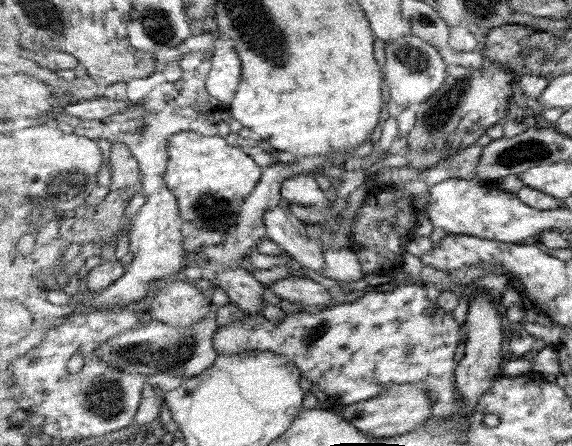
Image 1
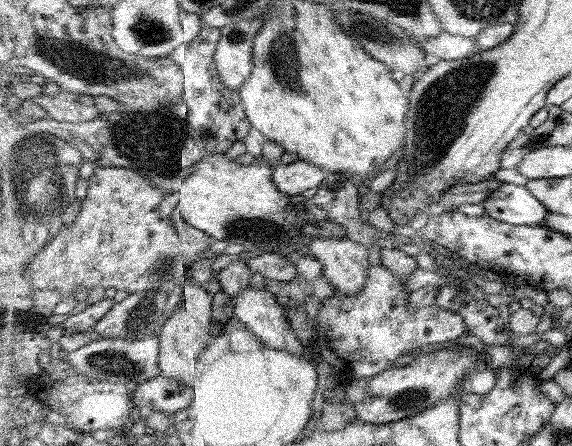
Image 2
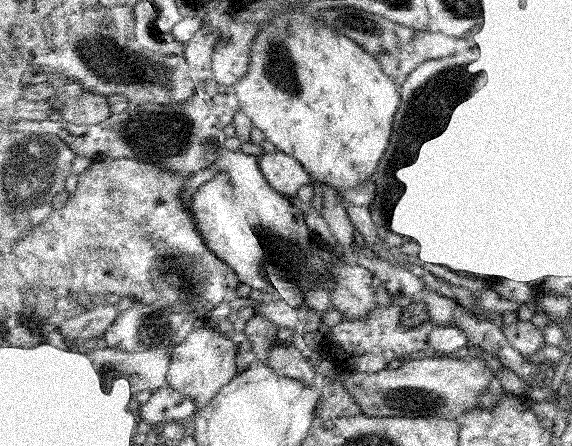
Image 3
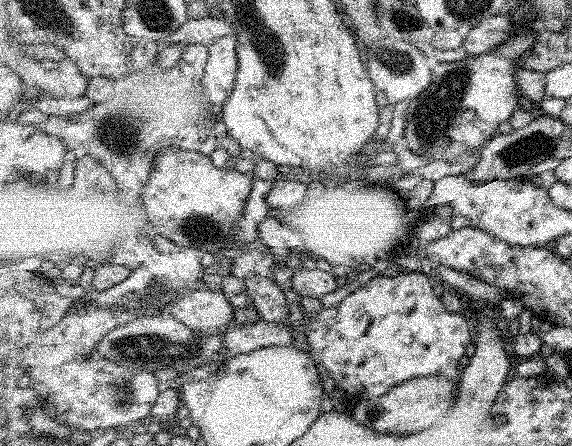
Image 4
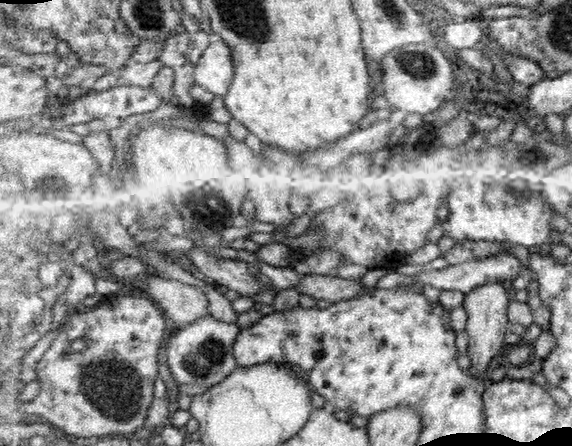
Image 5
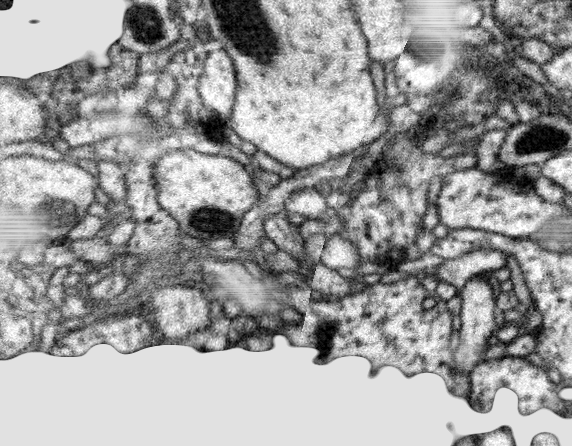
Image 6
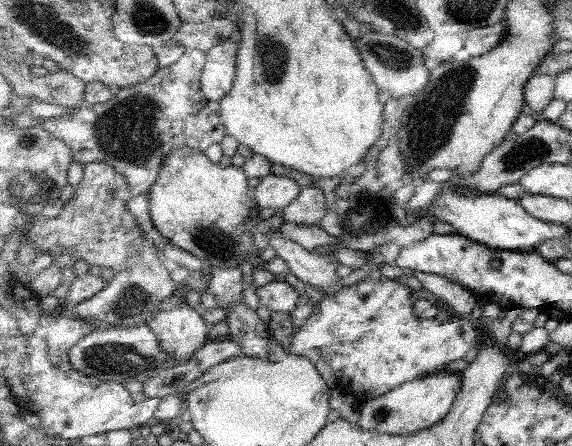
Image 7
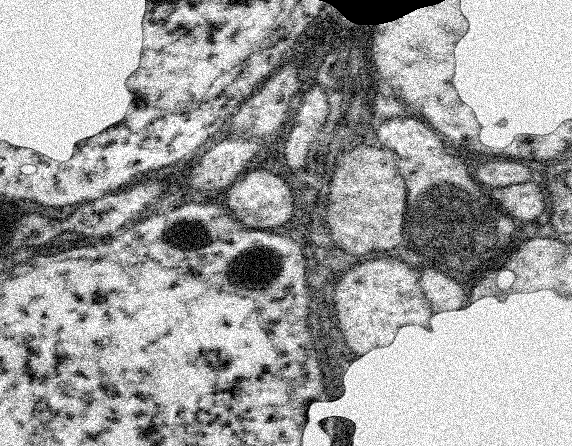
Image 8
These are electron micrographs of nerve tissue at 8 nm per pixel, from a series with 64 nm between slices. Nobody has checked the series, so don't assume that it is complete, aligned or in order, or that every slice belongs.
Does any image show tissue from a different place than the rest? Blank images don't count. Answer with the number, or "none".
8

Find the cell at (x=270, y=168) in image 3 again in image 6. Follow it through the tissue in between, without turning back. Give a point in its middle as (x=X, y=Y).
(x=310, y=203)

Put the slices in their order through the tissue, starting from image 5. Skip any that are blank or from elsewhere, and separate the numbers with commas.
5, 6, 1, 4, 7, 2, 3

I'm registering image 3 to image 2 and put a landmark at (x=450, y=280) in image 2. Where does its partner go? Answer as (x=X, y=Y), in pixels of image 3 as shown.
(x=447, y=292)

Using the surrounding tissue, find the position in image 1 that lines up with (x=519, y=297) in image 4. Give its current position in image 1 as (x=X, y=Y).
(x=515, y=289)

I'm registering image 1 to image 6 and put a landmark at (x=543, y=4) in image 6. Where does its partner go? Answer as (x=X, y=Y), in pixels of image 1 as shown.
(x=538, y=36)

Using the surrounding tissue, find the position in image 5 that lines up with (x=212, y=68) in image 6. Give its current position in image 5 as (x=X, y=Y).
(x=213, y=56)

